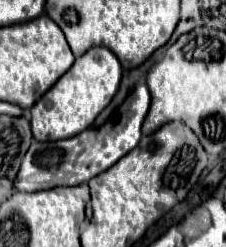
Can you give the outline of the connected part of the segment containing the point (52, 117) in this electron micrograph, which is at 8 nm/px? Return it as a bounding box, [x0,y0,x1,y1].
[31,48,121,140]

